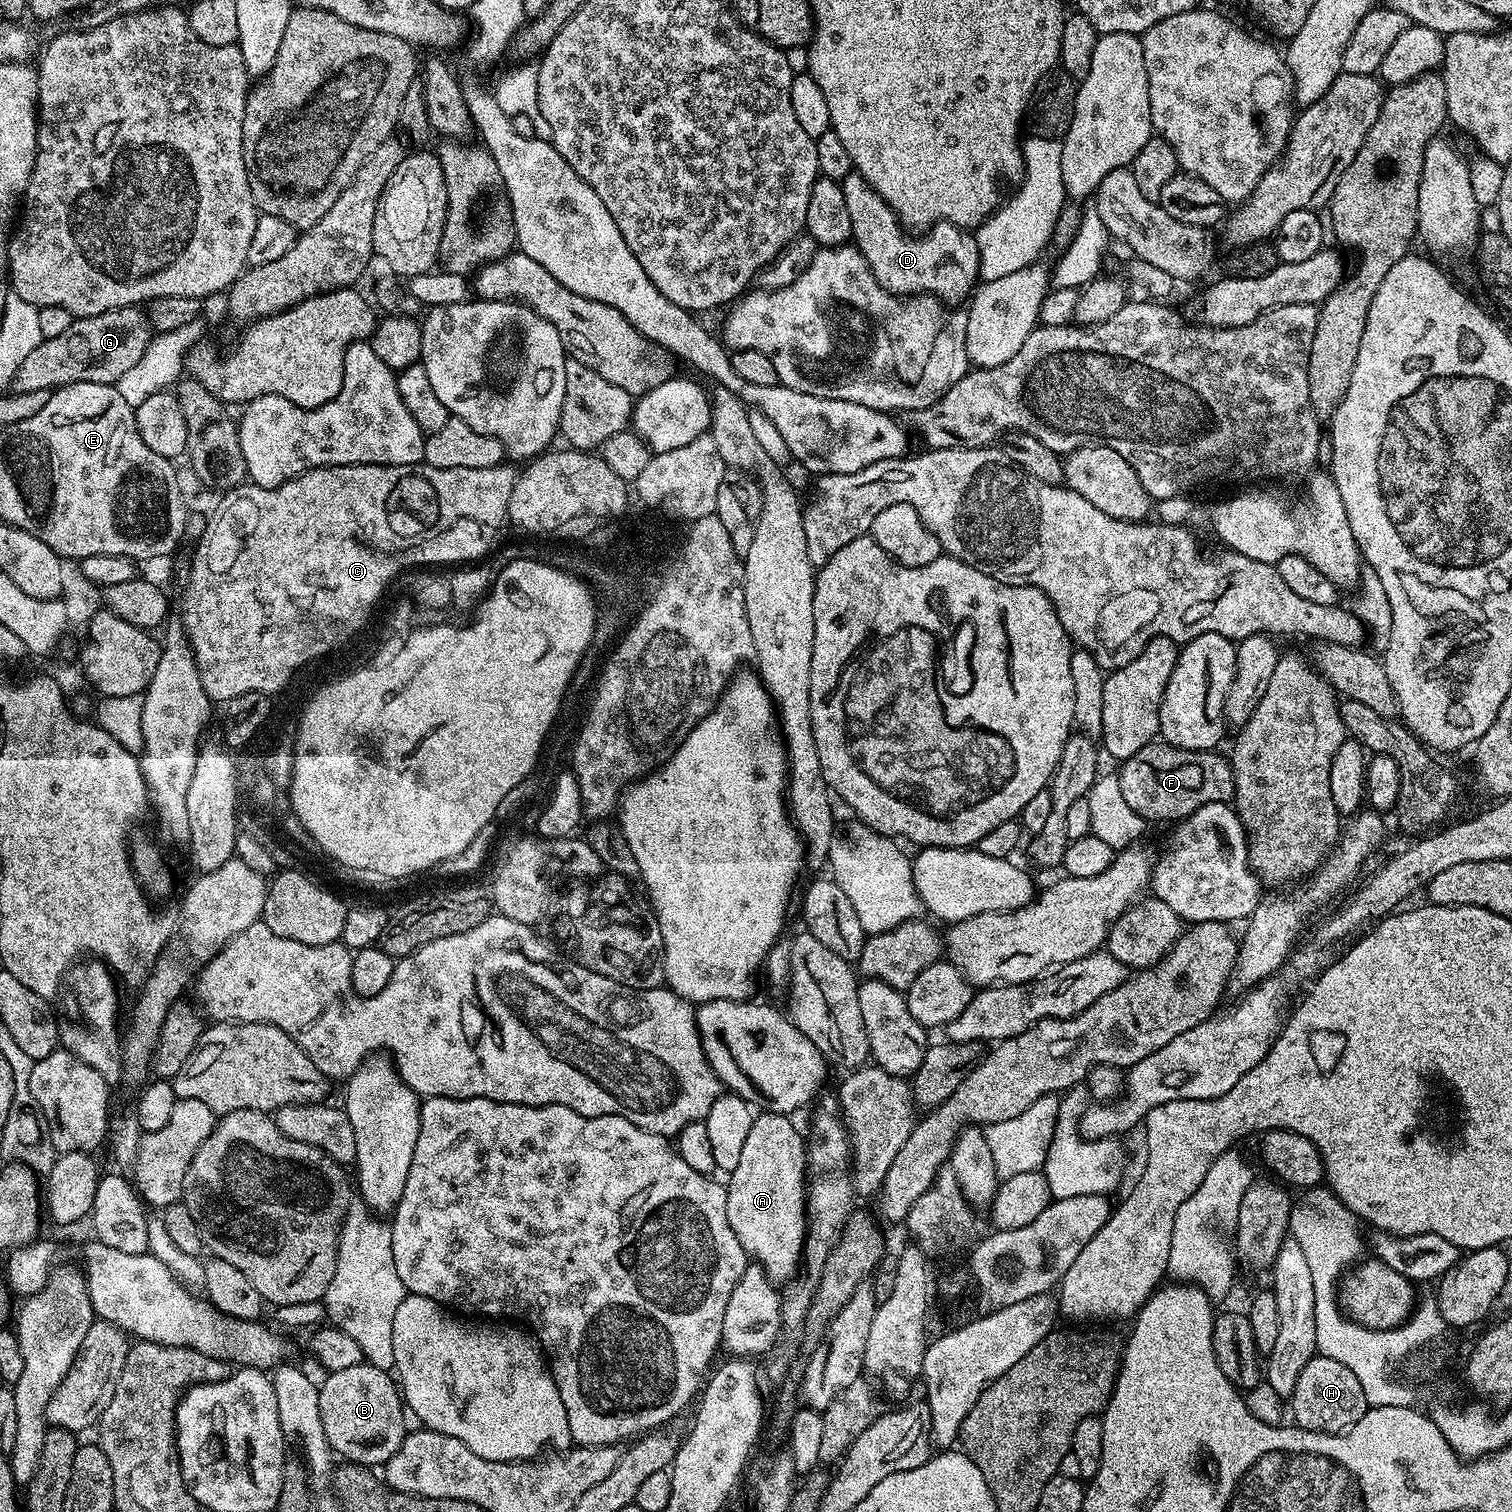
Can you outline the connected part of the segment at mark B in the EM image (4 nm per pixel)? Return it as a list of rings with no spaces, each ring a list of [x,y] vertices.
[[[363,1363],[350,1366],[347,1370],[328,1372],[323,1384],[319,1385],[318,1410],[322,1414],[322,1428],[326,1430],[326,1438],[330,1442],[333,1453],[337,1457],[345,1456],[345,1461],[363,1466],[383,1466],[388,1459],[402,1446],[406,1435],[404,1416],[406,1405],[397,1381],[383,1368],[375,1368],[373,1364]]]

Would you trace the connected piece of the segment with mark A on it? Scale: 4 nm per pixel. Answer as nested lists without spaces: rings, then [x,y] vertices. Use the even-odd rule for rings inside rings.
[[[779,1112],[757,1115],[750,1134],[746,1134],[738,1166],[734,1166],[726,1180],[730,1230],[734,1230],[744,1251],[764,1267],[774,1282],[788,1282],[797,1275],[804,1254],[804,1232],[808,1228],[806,1140],[788,1120],[791,1119]]]

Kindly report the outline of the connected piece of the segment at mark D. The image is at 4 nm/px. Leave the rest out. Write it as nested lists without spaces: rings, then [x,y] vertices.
[[[855,170],[843,180],[841,190],[850,214],[851,243],[866,258],[874,278],[886,291],[902,297],[935,296],[952,306],[973,295],[981,274],[980,252],[971,231],[940,222],[926,234],[909,234],[895,210]]]

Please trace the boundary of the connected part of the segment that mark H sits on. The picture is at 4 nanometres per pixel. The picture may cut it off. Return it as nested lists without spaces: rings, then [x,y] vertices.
[[[1319,1354],[1302,1366],[1302,1374],[1298,1374],[1298,1382],[1290,1397],[1290,1416],[1296,1419],[1293,1420],[1295,1427],[1311,1432],[1343,1434],[1368,1413],[1369,1407],[1366,1394],[1362,1394],[1362,1382],[1354,1378],[1354,1373],[1346,1370],[1342,1362],[1334,1362],[1334,1358]]]

